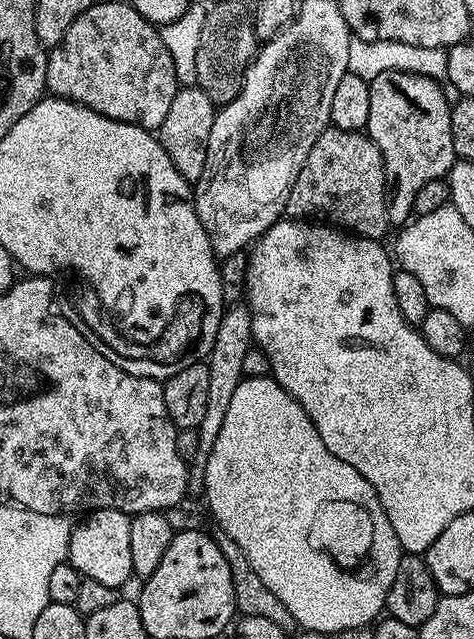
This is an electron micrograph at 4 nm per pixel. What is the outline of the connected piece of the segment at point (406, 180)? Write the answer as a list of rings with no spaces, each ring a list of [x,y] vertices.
[[[405,71],[378,73],[368,84],[370,121],[366,134],[378,145],[384,158],[389,224],[409,222],[414,215],[414,197],[418,189],[422,189],[426,181],[445,178],[452,164],[457,162],[450,99],[440,87],[443,86],[435,79]]]

